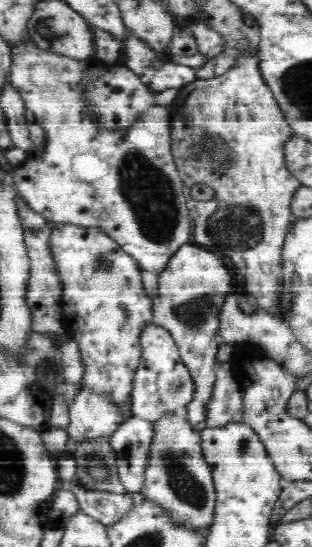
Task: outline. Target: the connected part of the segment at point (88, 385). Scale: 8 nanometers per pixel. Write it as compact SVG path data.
M51 222L48 246L62 286L63 296L59 305L64 336L78 345L84 367L81 384L84 390L107 398L116 407L122 424L135 416L132 412L132 392L143 353L141 336L148 326L154 325L153 299L144 291L144 271L132 254L126 253L101 226Z

